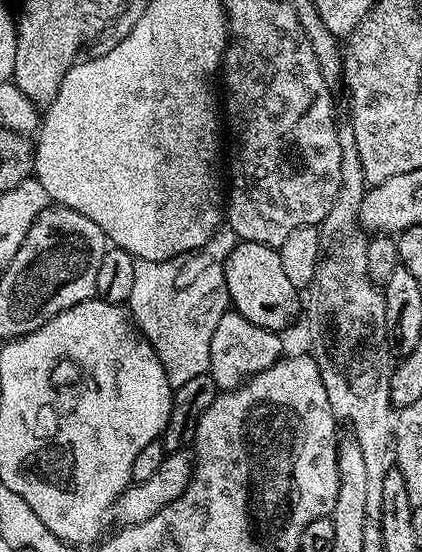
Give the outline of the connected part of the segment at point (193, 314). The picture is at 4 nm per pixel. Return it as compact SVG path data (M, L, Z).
M223 224L200 250L191 250L188 254L173 256L160 262L136 260L133 264L133 292L126 305L129 307L130 317L139 327L140 334L151 343L155 355L161 360L165 376L173 388L193 380L193 376L201 376L210 371L209 346L213 344L213 332L217 332L221 316L228 314L231 306L231 297L225 284L225 264L236 241L230 226Z

